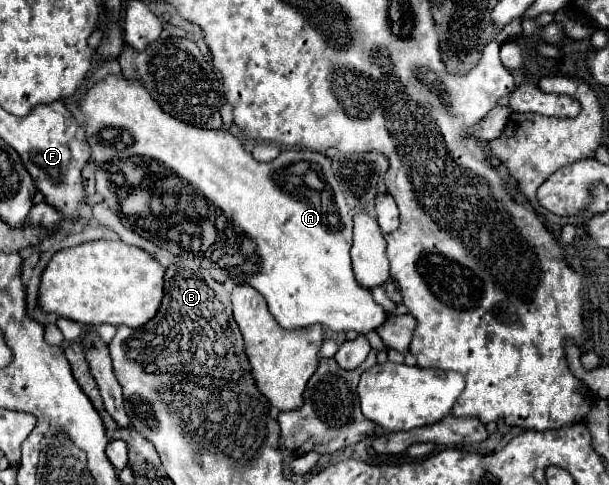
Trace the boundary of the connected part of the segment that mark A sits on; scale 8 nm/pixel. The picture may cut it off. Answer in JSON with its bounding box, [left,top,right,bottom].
[79,76,387,334]

